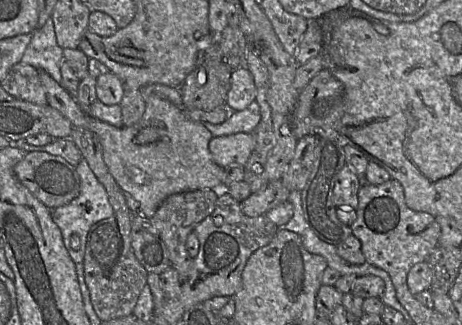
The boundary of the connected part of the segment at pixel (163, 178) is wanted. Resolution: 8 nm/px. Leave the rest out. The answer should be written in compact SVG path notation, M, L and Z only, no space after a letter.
M38 70L40 80L46 91L48 105L58 110L72 124L73 128L81 127L93 132L101 144L103 159L110 174L118 186L137 200L139 212L150 219L160 204L170 195L200 189L222 189L224 169L212 158L209 142L213 135L201 122L188 119L180 108L169 100L151 94L145 99L145 112L142 118L131 126L116 127L100 121L82 111L74 95L56 82L46 71Z

